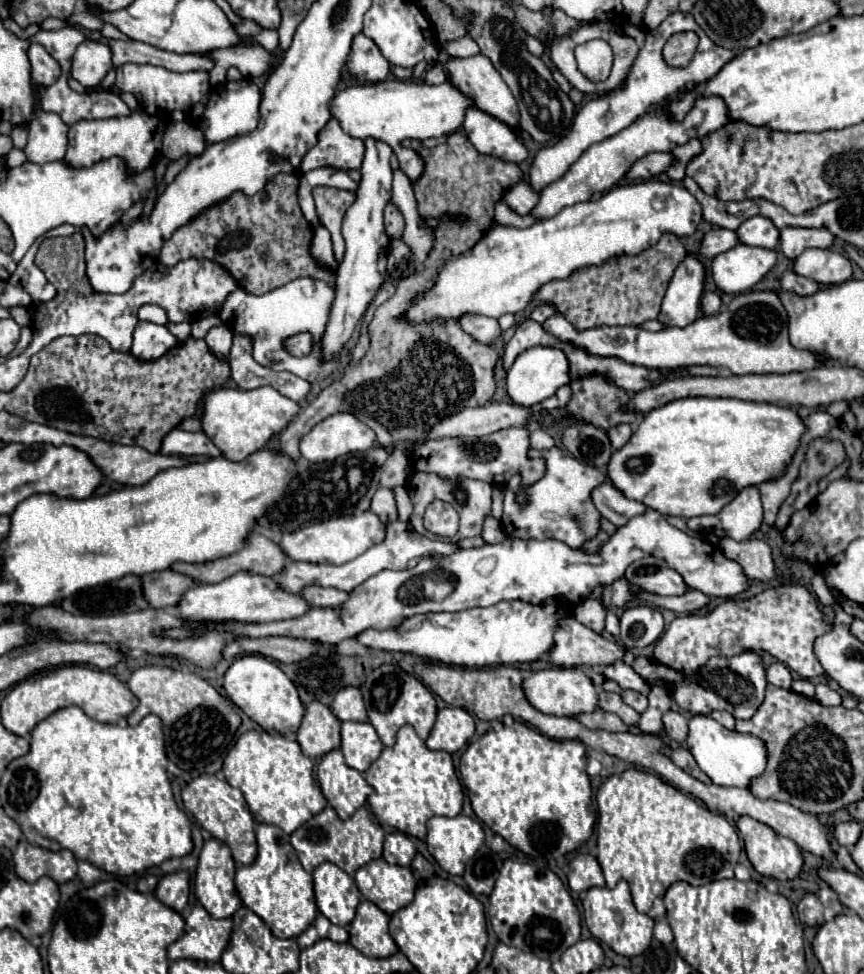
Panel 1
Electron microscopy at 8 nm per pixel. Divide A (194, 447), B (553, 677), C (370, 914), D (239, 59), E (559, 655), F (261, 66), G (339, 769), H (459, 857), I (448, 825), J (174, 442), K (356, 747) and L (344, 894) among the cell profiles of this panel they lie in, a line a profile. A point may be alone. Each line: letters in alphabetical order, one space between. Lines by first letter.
A J
B
C
D F
E
G
H I
K
L

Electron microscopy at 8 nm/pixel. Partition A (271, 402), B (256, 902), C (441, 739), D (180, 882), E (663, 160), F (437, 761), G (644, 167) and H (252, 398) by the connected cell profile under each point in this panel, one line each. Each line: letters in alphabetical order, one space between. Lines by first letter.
A H
B
C
D
E G
F

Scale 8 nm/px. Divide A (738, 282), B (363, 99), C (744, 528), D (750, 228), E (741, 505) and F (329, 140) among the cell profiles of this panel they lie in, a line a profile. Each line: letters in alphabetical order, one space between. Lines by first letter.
A
B
C E
D
F

